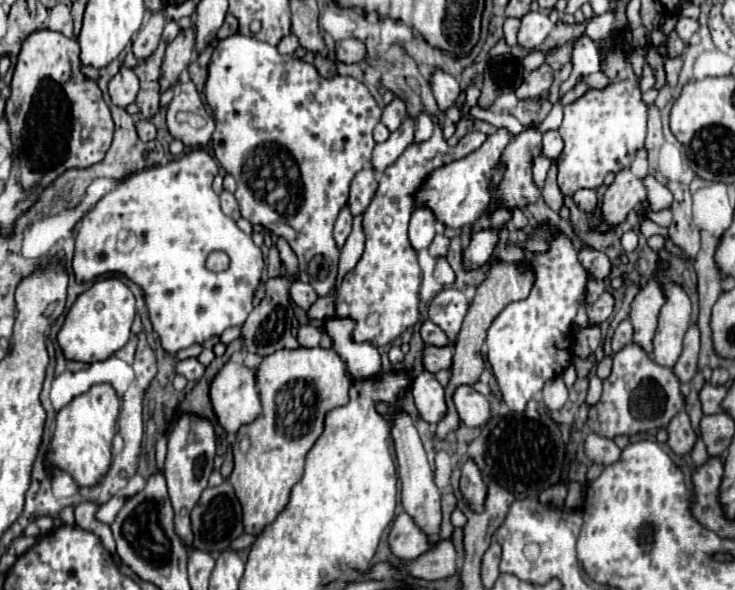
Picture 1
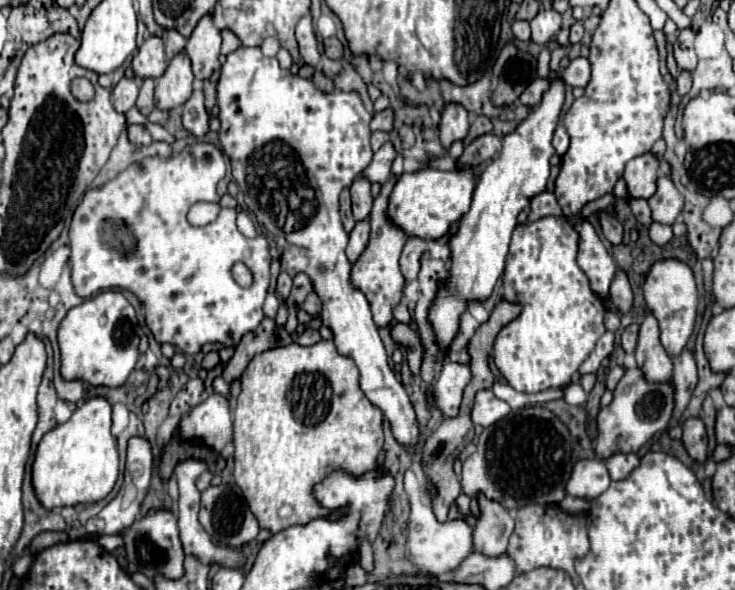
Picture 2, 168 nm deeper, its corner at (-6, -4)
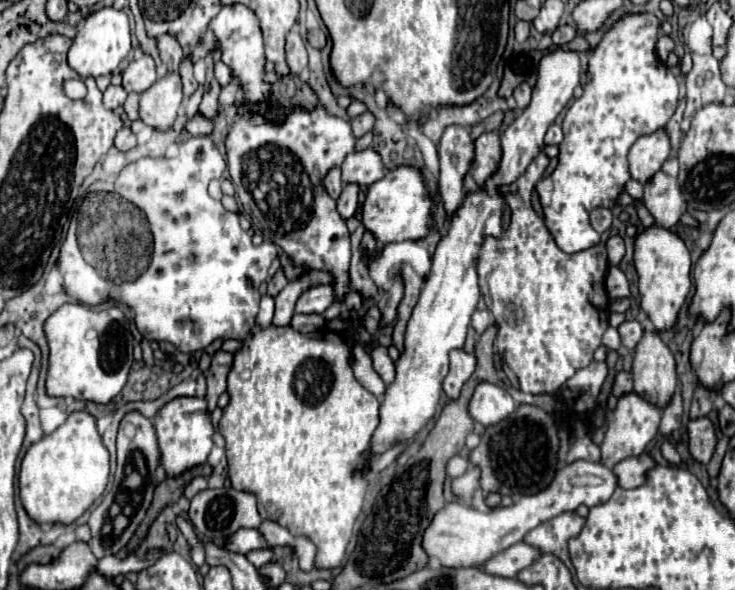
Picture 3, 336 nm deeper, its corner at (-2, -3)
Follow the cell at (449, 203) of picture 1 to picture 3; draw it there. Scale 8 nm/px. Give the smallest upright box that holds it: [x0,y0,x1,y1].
[363,166,433,244]

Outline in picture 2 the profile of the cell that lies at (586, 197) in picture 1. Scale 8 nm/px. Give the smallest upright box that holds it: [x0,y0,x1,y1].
[597,211,623,245]

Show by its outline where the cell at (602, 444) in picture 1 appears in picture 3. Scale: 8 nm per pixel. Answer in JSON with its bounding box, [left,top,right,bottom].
[613,454,655,488]

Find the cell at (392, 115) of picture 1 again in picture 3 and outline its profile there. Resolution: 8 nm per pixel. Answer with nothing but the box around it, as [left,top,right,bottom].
[351,112,375,138]

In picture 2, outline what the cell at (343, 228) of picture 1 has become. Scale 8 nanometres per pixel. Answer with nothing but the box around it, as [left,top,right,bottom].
[341,189,355,233]

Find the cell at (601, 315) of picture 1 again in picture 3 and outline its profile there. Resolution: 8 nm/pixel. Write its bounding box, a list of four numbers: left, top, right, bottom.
[605,266,629,298]

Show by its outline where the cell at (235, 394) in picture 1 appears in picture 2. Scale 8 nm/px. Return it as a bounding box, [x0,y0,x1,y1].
[179,393,233,451]

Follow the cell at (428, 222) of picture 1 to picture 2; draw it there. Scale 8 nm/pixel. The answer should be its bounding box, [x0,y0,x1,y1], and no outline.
[401,237,427,281]

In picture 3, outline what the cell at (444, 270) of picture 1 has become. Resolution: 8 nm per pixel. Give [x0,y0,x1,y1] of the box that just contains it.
[471,314,491,336]

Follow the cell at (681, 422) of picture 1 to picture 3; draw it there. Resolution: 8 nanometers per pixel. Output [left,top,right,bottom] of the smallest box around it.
[689,418,717,464]

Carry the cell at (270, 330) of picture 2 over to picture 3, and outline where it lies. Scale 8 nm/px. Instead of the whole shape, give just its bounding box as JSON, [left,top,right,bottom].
[205,352,233,412]

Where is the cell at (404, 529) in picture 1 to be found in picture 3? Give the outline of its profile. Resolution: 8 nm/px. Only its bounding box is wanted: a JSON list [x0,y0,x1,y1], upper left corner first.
[423,460,617,568]

